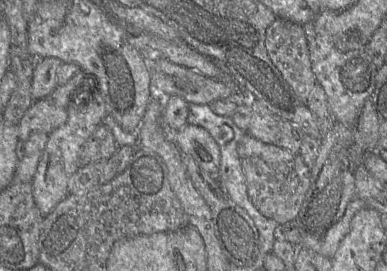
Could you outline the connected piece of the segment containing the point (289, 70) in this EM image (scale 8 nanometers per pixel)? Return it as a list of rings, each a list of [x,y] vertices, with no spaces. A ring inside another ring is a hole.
[[[276,19],[265,33],[267,53],[296,95],[305,103],[316,84],[304,25]]]

